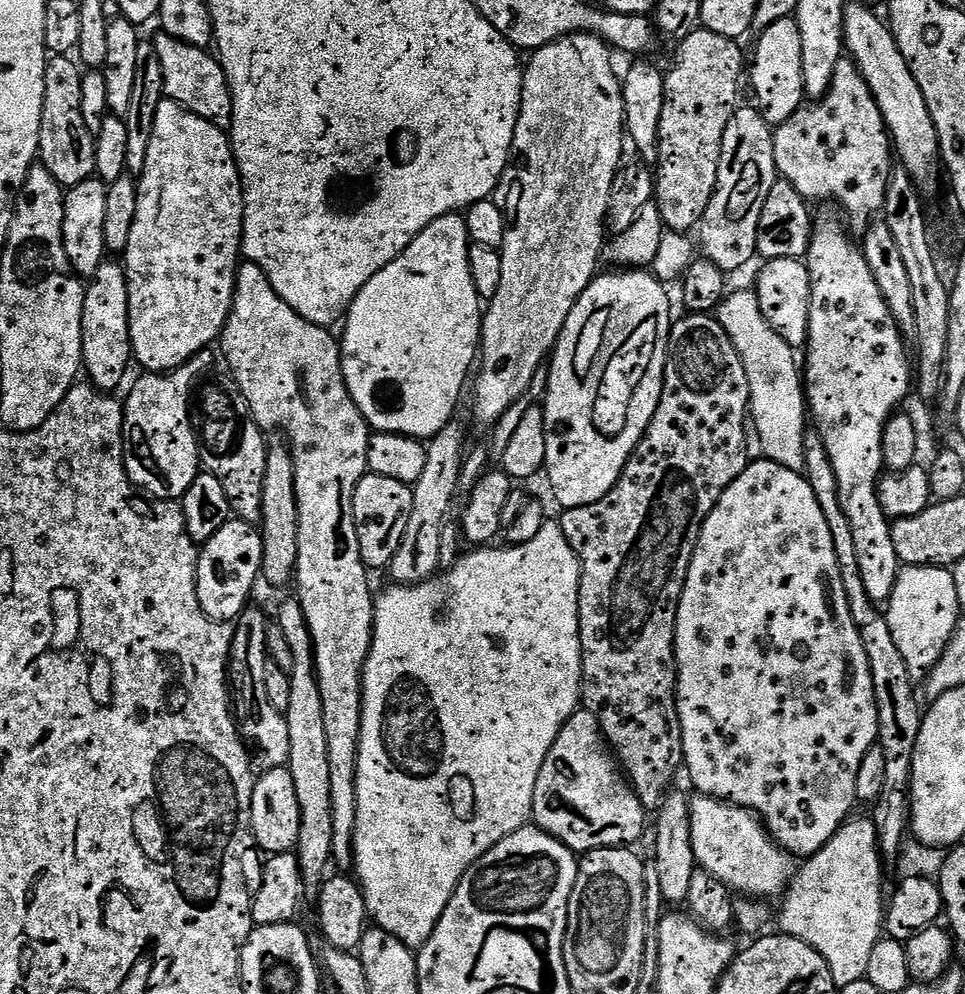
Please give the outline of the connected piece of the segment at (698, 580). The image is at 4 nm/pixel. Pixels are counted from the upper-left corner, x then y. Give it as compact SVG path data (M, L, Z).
M753 460L739 478L731 484L718 498L712 513L700 531L698 546L692 555L688 577L682 590L682 598L678 606L676 619L676 709L682 726L682 746L684 747L683 767L688 768L688 776L697 793L701 796L712 796L714 799L728 801L740 808L747 808L749 812L760 817L768 830L769 836L784 849L791 852L793 857L807 858L822 850L846 821L853 815L852 807L857 807L856 787L858 786L858 766L862 766L862 758L877 743L880 731L878 730L878 706L874 698L874 678L870 674L870 662L866 658L866 650L862 646L862 638L858 634L858 626L854 626L854 618L850 614L850 606L846 598L846 586L842 586L842 570L838 570L838 554L834 550L834 537L830 535L830 525L826 523L826 514L822 514L822 506L818 506L818 498L814 498L814 490L810 486L807 476L790 470L786 466L778 466L773 460Z

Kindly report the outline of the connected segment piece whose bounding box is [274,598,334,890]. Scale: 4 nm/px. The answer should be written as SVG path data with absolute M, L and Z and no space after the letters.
M299 599L286 601L277 610L274 624L281 628L282 635L290 646L291 657L294 658L290 673L290 706L286 713L290 726L290 758L286 767L294 778L294 794L298 794L300 807L300 833L294 851L300 859L300 874L304 879L305 889L316 890L329 871L328 864L333 863L334 842L334 818L330 802L330 753L326 751L326 722L322 722L322 694L316 681L316 659L310 626Z

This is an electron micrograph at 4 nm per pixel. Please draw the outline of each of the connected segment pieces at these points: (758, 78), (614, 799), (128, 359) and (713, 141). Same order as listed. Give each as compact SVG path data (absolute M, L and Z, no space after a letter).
M787 16L774 26L755 37L756 49L750 52L750 72L752 68L752 92L756 95L755 107L760 109L762 118L773 126L786 122L806 100L804 75L802 74L802 34L795 19Z
M577 710L562 726L534 786L531 819L535 827L560 840L574 853L623 848L637 843L646 829L646 813L604 739L598 718Z
M105 259L87 281L82 306L82 354L82 368L86 376L88 372L92 387L115 393L128 372L128 363L131 365L134 360L128 321L128 279L119 259Z
M699 27L679 41L680 49L672 60L672 69L664 77L665 105L662 106L659 156L654 165L655 197L665 229L691 233L706 214L710 198L718 182L718 162L722 154L722 134L737 107L736 91L740 88L740 71L746 68L746 52L737 41L722 38L704 27Z

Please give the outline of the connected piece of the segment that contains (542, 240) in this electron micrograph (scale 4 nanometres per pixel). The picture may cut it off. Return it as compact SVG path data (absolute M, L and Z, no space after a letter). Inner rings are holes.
M575 32L569 36L563 36L558 38L554 42L550 42L546 46L535 49L531 53L532 56L527 57L526 67L524 70L524 89L522 90L522 102L520 103L520 117L516 123L516 129L514 130L514 142L512 143L512 151L514 155L511 157L510 163L507 170L504 171L504 175L500 177L500 188L502 193L504 192L504 200L502 199L502 207L504 209L504 217L506 218L506 238L504 239L503 248L499 249L500 257L502 258L502 282L498 282L498 290L494 294L494 298L487 301L486 307L482 312L482 335L480 338L480 351L478 353L478 372L480 368L480 377L476 380L476 416L484 424L492 424L499 416L504 416L508 412L508 407L511 406L515 400L520 400L528 392L528 387L532 384L532 379L536 376L536 371L541 368L542 365L549 359L550 353L553 348L556 347L556 340L560 336L561 330L564 328L566 318L570 318L570 310L574 310L574 306L578 302L578 298L586 290L586 286L590 286L590 282L596 279L598 275L598 269L596 267L602 264L602 253L605 251L606 245L606 229L605 220L607 218L607 198L610 196L611 183L614 182L616 172L622 167L622 161L625 159L624 156L624 144L626 146L626 131L625 131L625 119L624 119L624 108L623 108L623 90L621 88L621 77L617 74L616 68L612 65L612 56L614 57L613 49L609 46L605 40L599 40L596 36L591 36L588 32Z

